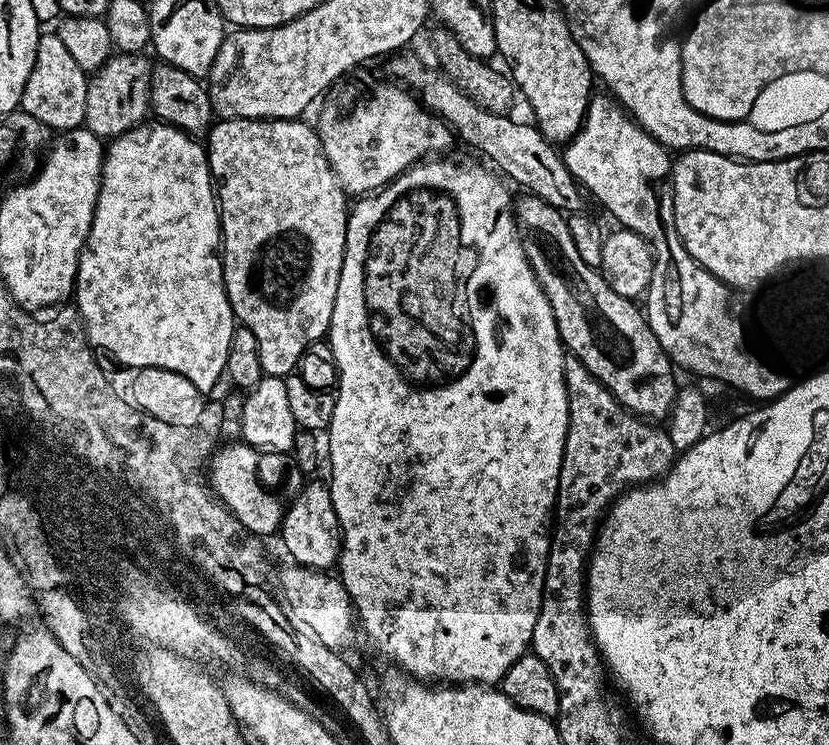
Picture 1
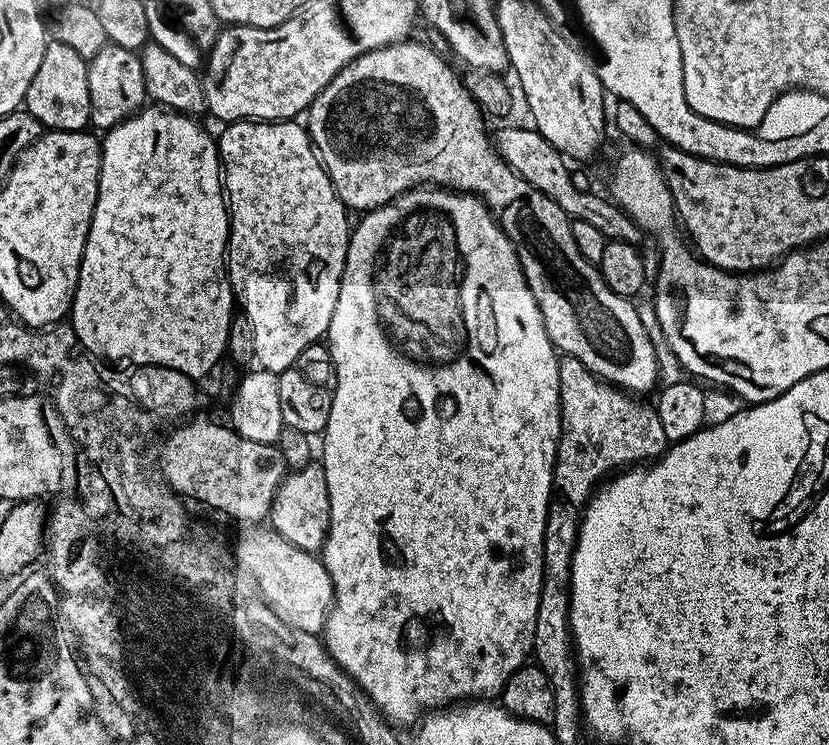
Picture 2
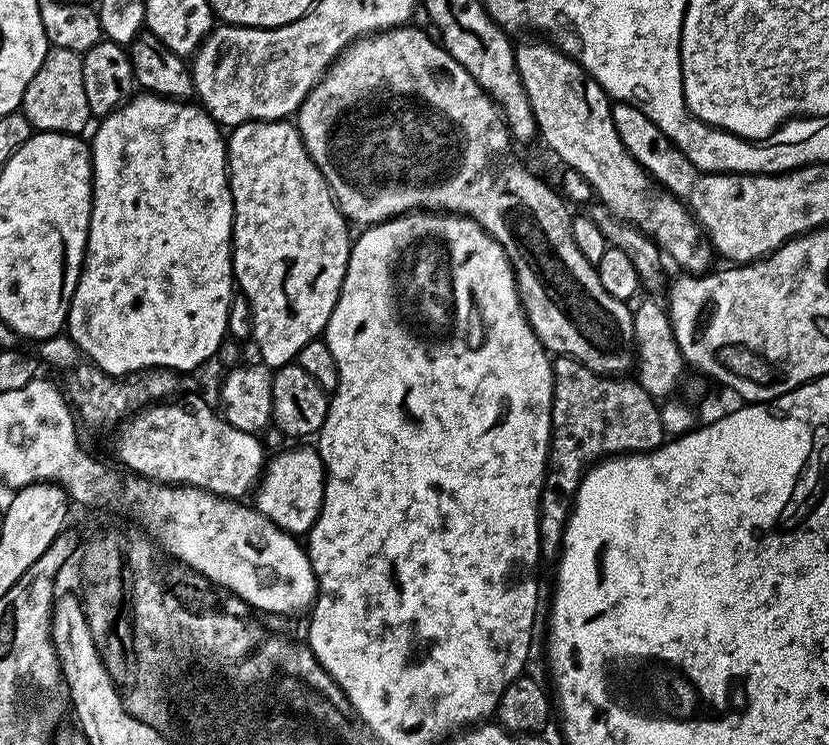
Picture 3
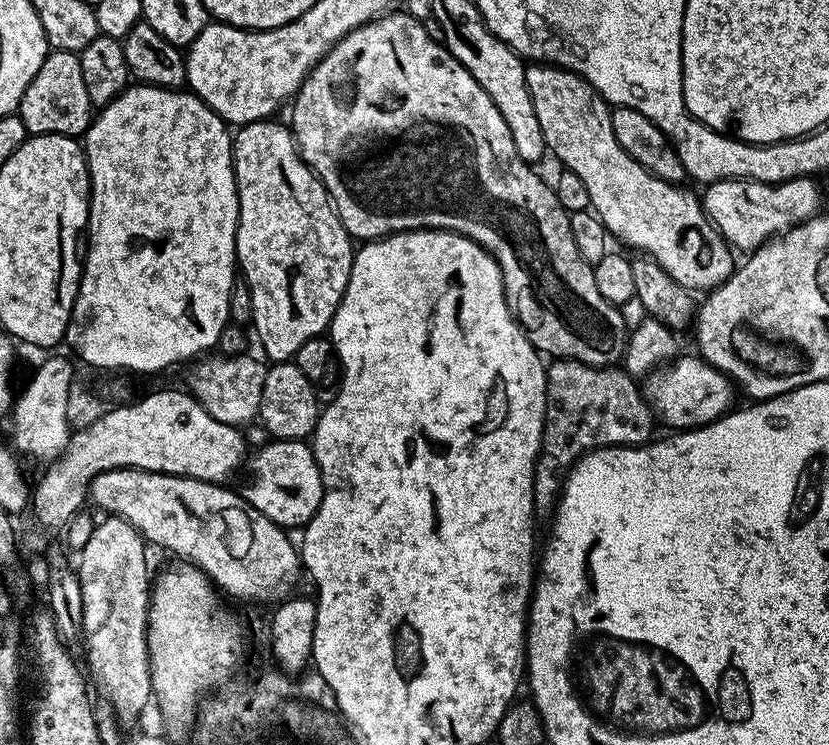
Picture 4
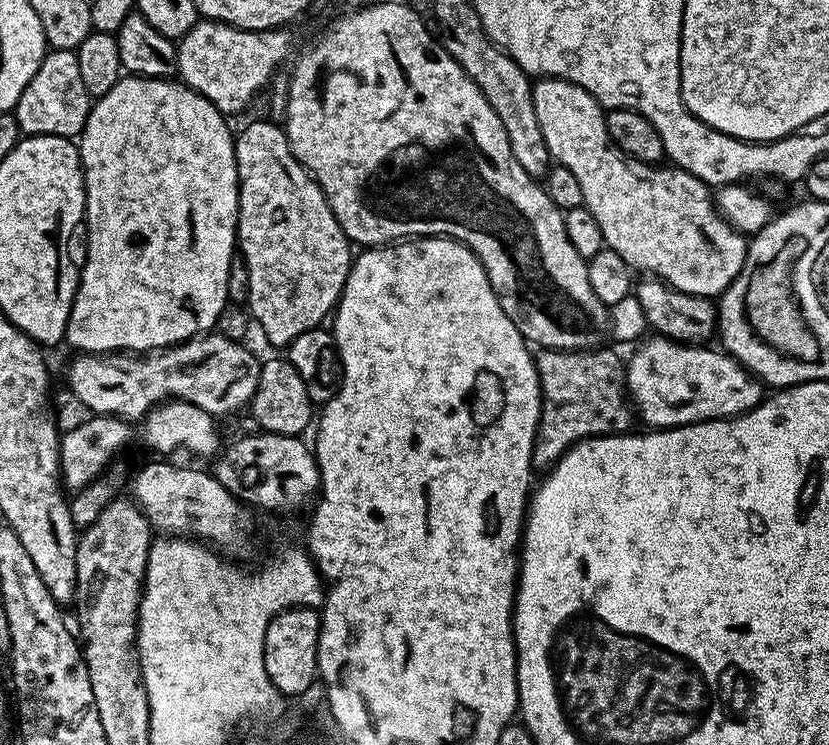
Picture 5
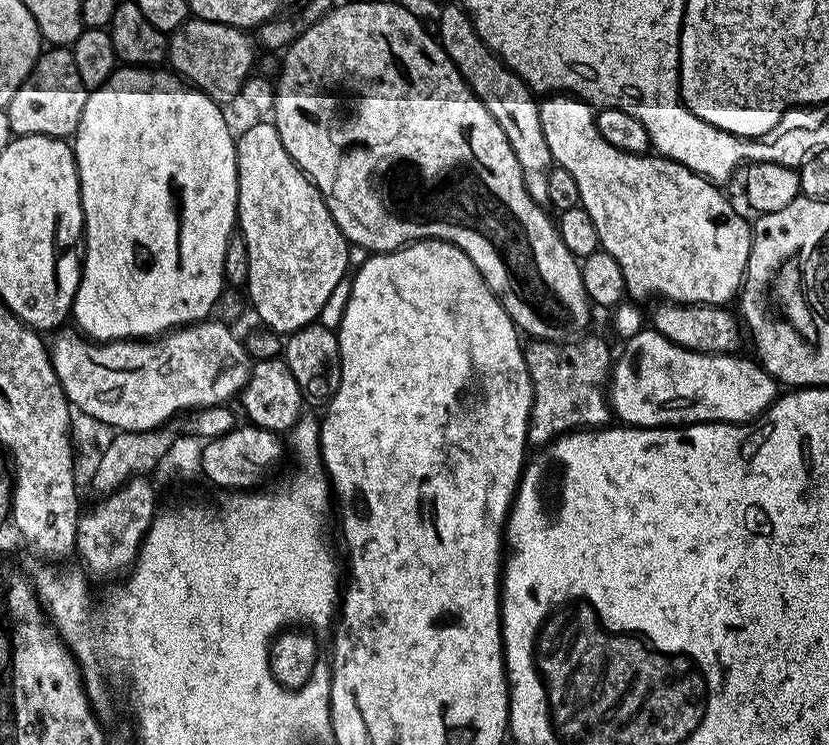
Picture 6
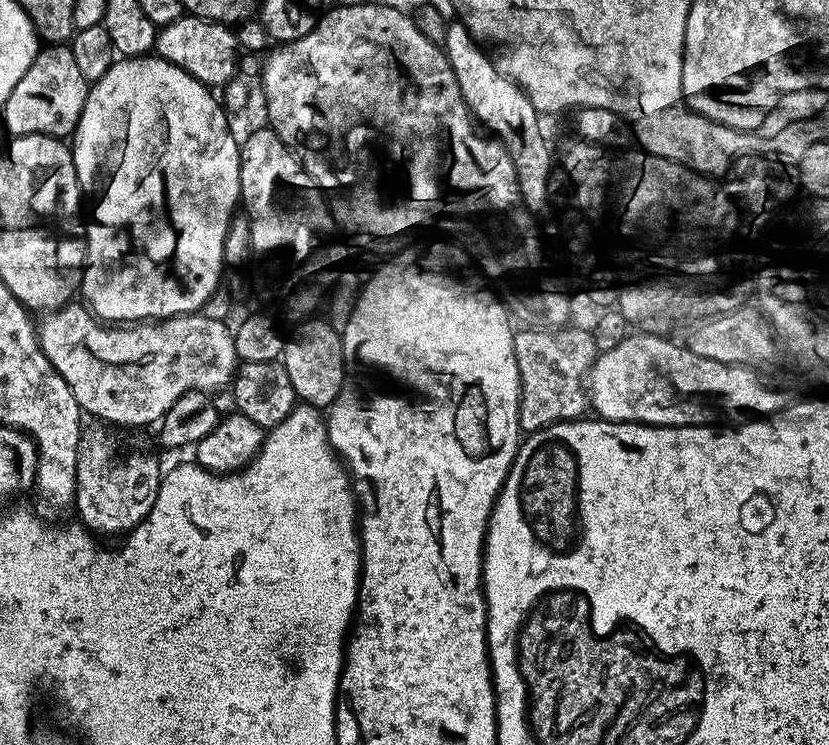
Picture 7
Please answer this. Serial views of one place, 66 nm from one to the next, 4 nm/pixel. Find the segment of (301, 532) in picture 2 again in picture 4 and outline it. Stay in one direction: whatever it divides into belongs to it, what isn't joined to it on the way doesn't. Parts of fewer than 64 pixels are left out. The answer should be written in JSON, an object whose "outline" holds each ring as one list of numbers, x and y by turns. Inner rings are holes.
{"outline":[[273,439,272,444,264,444,256,453,247,457,242,468,244,488,242,495,266,518,285,530,303,529,309,524,322,502,324,483,318,462,311,447,303,440]]}

